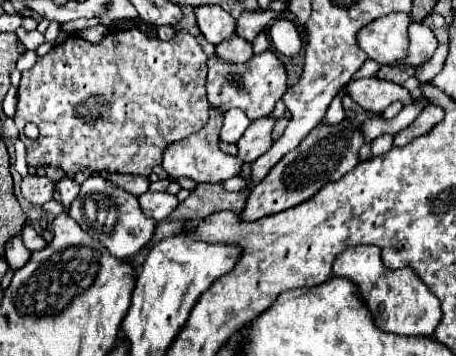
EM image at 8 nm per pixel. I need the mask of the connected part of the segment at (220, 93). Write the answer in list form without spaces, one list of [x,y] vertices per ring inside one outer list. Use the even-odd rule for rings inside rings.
[[[265,50],[261,54],[253,54],[243,64],[225,62],[217,54],[213,54],[207,60],[207,70],[209,70],[207,72],[209,104],[221,112],[227,112],[231,108],[241,108],[249,120],[257,120],[257,118],[271,114],[275,108],[275,102],[281,100],[281,96],[287,90],[285,66],[279,62],[279,58],[271,50]]]

